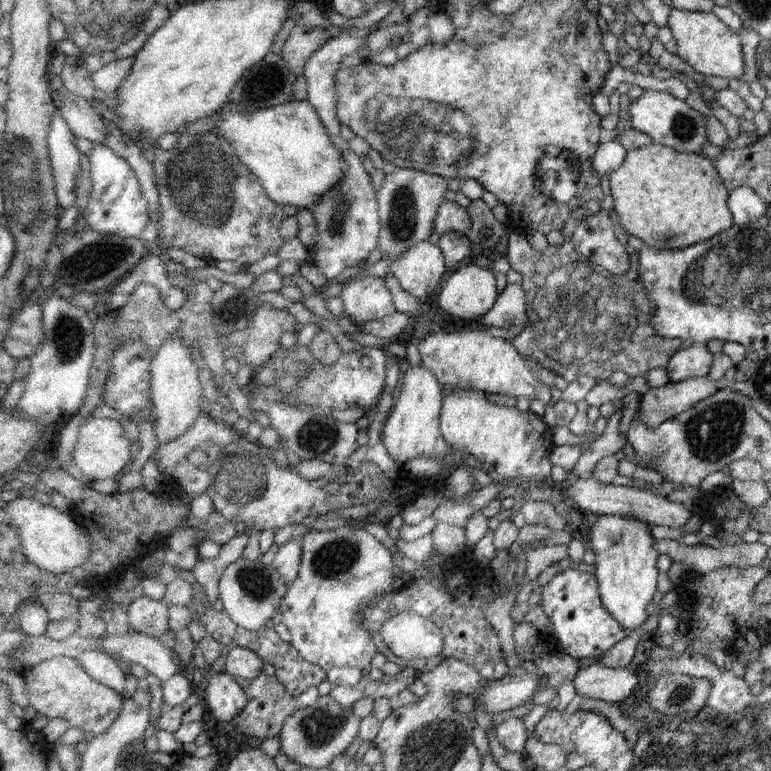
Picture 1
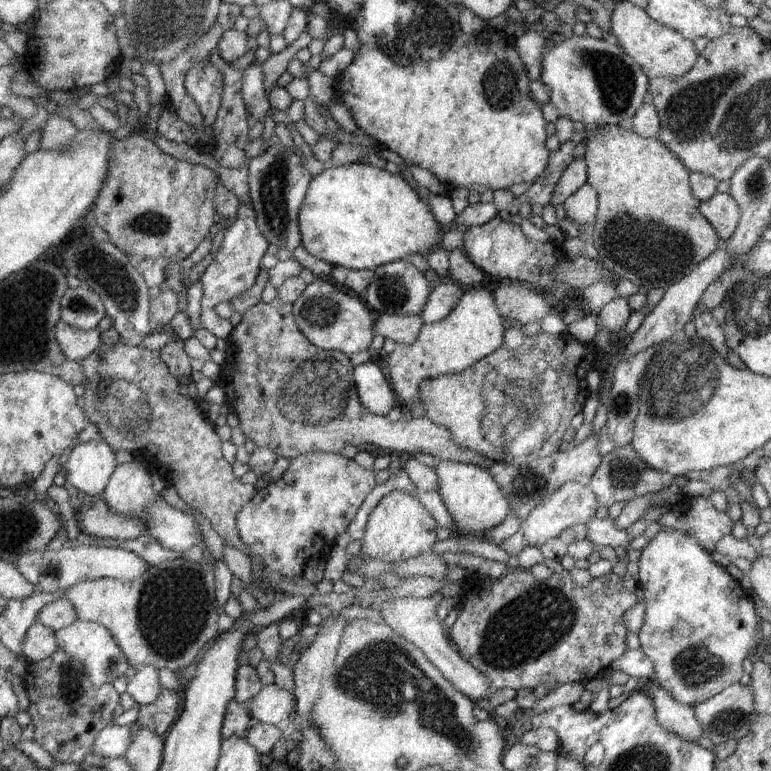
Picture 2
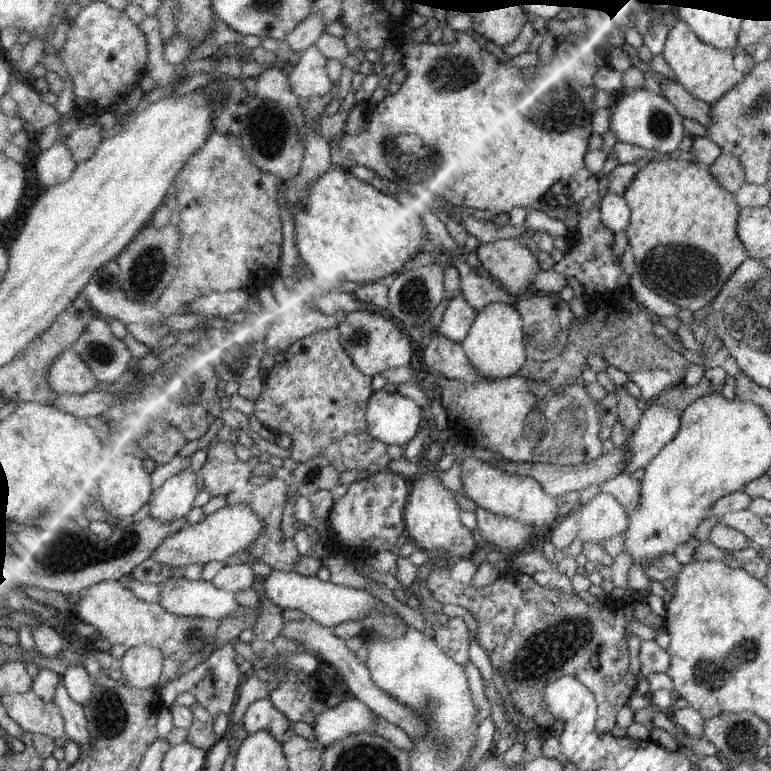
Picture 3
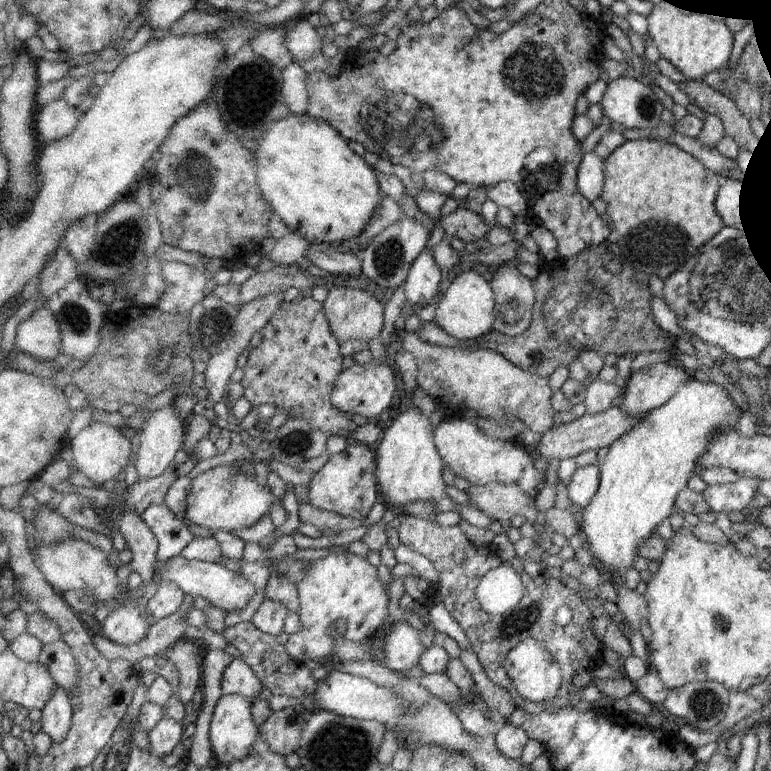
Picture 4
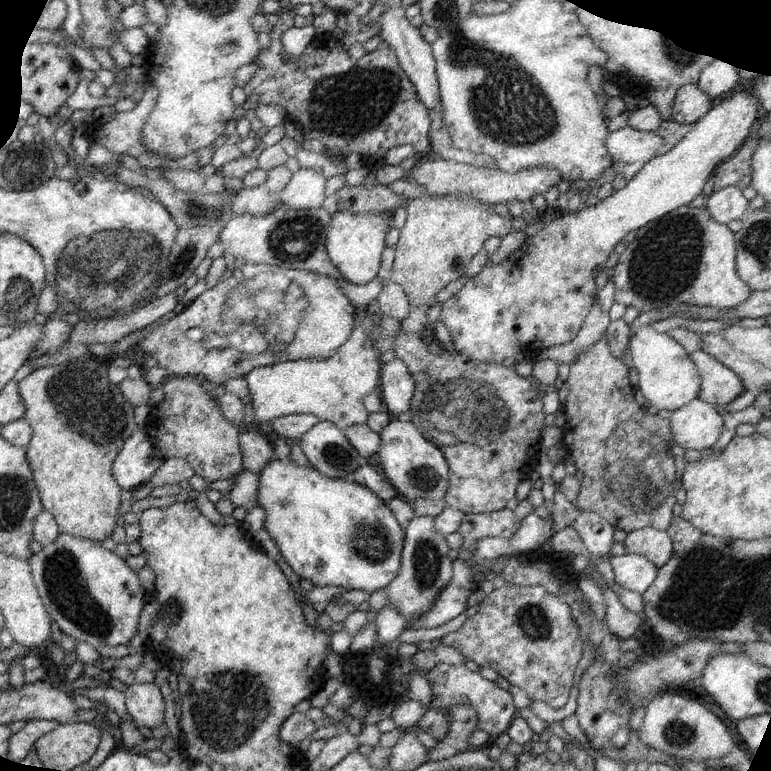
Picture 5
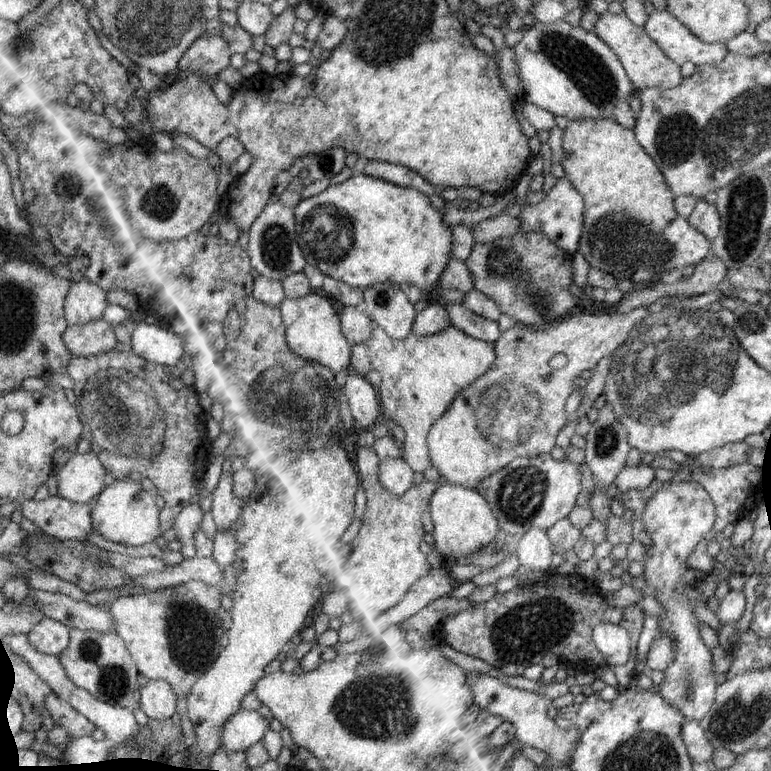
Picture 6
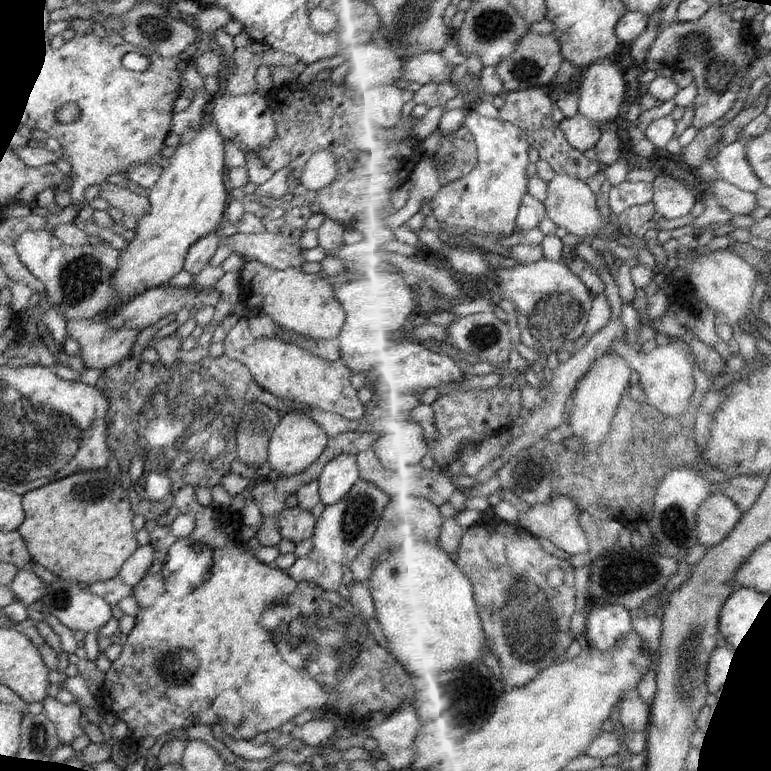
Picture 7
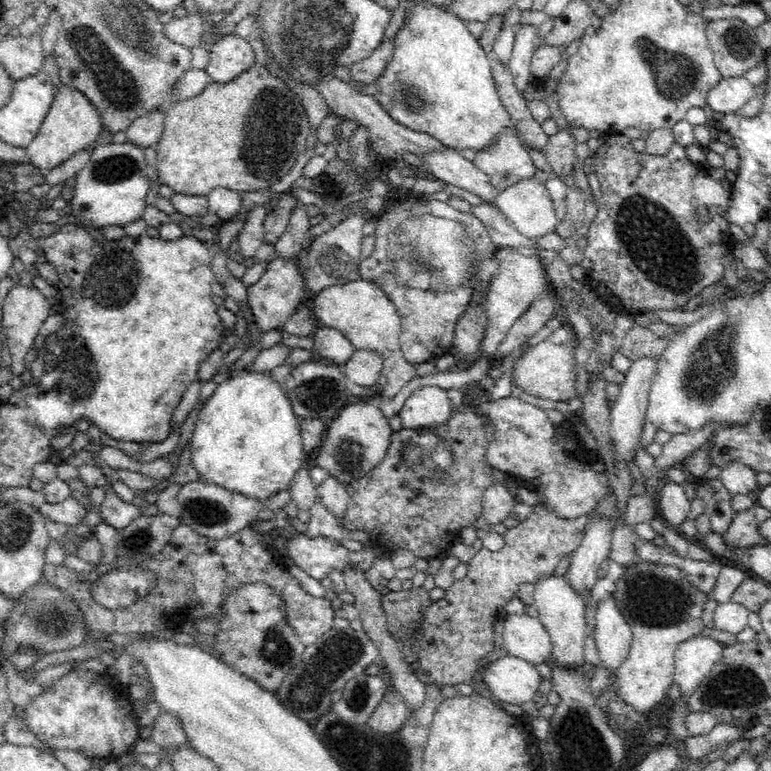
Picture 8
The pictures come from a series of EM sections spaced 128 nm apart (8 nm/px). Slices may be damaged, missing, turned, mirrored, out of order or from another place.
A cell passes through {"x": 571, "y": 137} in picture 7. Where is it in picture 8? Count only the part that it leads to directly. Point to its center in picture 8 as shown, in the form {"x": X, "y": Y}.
{"x": 745, "y": 530}

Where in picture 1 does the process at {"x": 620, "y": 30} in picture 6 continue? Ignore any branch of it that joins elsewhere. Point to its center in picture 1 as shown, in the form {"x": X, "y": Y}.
{"x": 703, "y": 40}

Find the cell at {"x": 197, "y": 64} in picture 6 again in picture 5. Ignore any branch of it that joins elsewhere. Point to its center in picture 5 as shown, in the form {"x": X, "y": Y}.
{"x": 408, "y": 753}

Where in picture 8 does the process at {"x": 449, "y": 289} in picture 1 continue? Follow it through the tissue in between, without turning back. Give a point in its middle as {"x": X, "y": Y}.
{"x": 360, "y": 308}

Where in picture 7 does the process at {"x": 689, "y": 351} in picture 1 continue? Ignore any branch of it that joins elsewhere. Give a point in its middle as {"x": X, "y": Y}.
{"x": 102, "y": 346}

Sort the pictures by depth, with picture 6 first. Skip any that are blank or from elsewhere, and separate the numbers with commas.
6, 5, 2, 8, 3, 4, 7, 1

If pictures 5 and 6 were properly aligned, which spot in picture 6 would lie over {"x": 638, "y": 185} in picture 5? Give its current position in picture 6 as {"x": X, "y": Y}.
{"x": 241, "y": 687}

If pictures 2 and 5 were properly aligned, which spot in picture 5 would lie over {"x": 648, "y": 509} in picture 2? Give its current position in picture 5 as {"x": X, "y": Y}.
{"x": 193, "y": 170}

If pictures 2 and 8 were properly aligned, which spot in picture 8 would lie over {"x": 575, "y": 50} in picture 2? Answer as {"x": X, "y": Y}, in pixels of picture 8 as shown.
{"x": 78, "y": 218}

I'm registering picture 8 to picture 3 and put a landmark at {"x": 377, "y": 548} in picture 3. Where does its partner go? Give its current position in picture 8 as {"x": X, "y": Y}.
{"x": 559, "y": 423}

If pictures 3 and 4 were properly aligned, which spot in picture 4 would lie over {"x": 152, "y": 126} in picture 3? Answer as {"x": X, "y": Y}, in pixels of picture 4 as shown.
{"x": 133, "y": 90}

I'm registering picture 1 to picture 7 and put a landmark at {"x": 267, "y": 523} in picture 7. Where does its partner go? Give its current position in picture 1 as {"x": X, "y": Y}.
{"x": 483, "y": 221}

